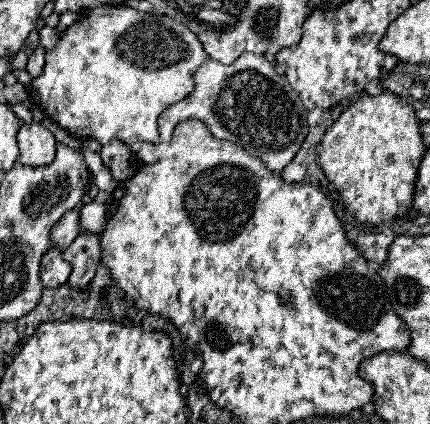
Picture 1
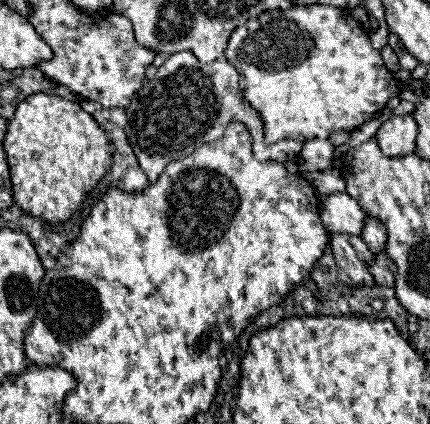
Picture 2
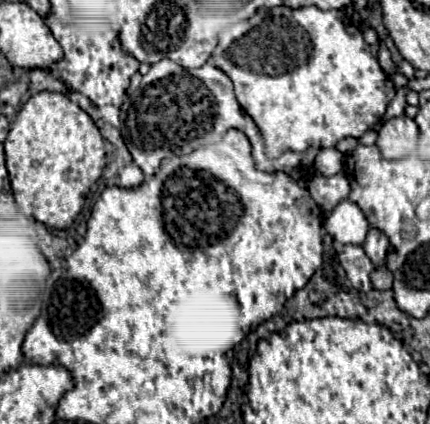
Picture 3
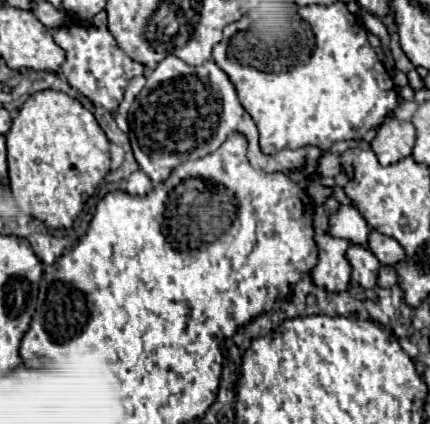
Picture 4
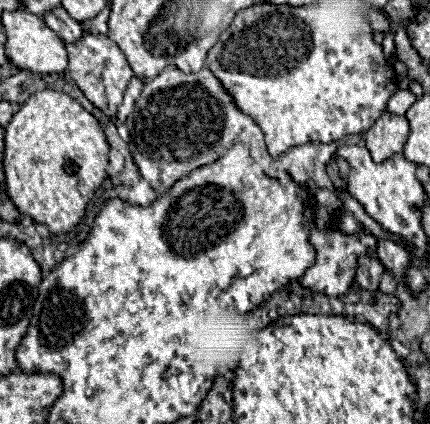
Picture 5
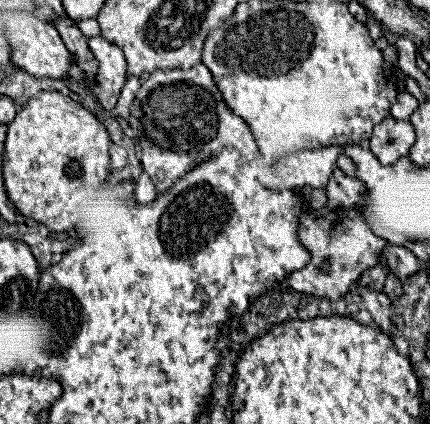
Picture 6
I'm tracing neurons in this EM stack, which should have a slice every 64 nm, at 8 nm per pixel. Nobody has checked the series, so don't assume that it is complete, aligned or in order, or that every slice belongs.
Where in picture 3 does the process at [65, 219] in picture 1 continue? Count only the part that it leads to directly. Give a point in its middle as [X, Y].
[376, 247]

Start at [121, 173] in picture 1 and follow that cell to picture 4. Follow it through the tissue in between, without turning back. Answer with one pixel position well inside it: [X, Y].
[330, 167]

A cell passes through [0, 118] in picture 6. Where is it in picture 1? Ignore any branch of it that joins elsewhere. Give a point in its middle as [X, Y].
[429, 135]

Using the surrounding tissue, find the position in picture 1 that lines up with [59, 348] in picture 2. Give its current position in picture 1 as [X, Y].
[376, 340]

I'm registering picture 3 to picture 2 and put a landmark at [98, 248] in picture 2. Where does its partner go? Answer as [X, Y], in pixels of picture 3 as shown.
[100, 243]

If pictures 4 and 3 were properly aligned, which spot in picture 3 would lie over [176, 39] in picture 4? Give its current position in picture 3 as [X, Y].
[168, 43]

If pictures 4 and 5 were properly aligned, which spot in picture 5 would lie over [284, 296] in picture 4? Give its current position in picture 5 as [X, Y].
[284, 295]

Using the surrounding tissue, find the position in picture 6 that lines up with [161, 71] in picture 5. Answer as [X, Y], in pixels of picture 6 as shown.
[160, 65]

